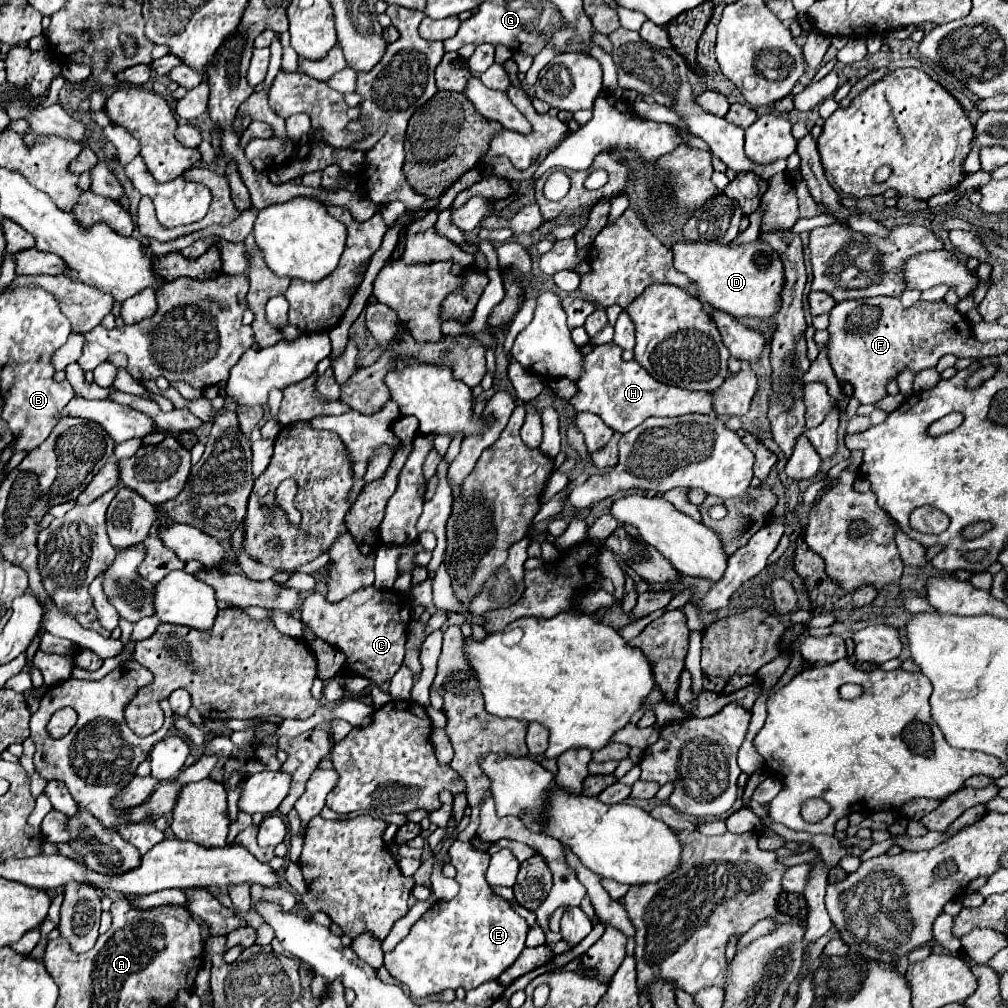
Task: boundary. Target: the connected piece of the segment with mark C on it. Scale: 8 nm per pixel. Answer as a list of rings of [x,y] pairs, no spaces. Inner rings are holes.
[[[368,586],[332,604],[314,592],[304,598],[300,614],[304,628],[346,654],[346,672],[360,674],[376,686],[388,682],[404,660],[404,644],[408,640],[408,624],[412,620],[412,600],[406,594]]]

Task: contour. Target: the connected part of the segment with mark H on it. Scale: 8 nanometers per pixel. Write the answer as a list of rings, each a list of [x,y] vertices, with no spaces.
[[[614,342],[594,346],[594,350],[588,356],[584,356],[584,374],[580,376],[576,386],[578,386],[578,394],[570,398],[572,406],[580,412],[592,412],[600,416],[612,430],[622,432],[622,434],[636,428],[640,422],[644,422],[650,416],[682,416],[682,414],[710,414],[712,412],[712,392],[692,392],[686,388],[676,388],[676,386],[668,386],[668,384],[654,380],[636,360],[624,362],[620,356],[620,346],[616,346]]]

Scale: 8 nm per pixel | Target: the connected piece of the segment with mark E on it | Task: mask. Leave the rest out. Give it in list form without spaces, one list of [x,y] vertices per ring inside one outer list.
[[[460,840],[450,846],[448,854],[452,866],[458,870],[458,896],[450,902],[438,900],[432,904],[416,920],[408,936],[392,952],[384,954],[384,966],[396,980],[410,988],[412,998],[424,998],[446,988],[478,988],[484,982],[496,980],[526,948],[526,920],[512,910],[508,900],[496,896],[484,878],[490,854]]]

